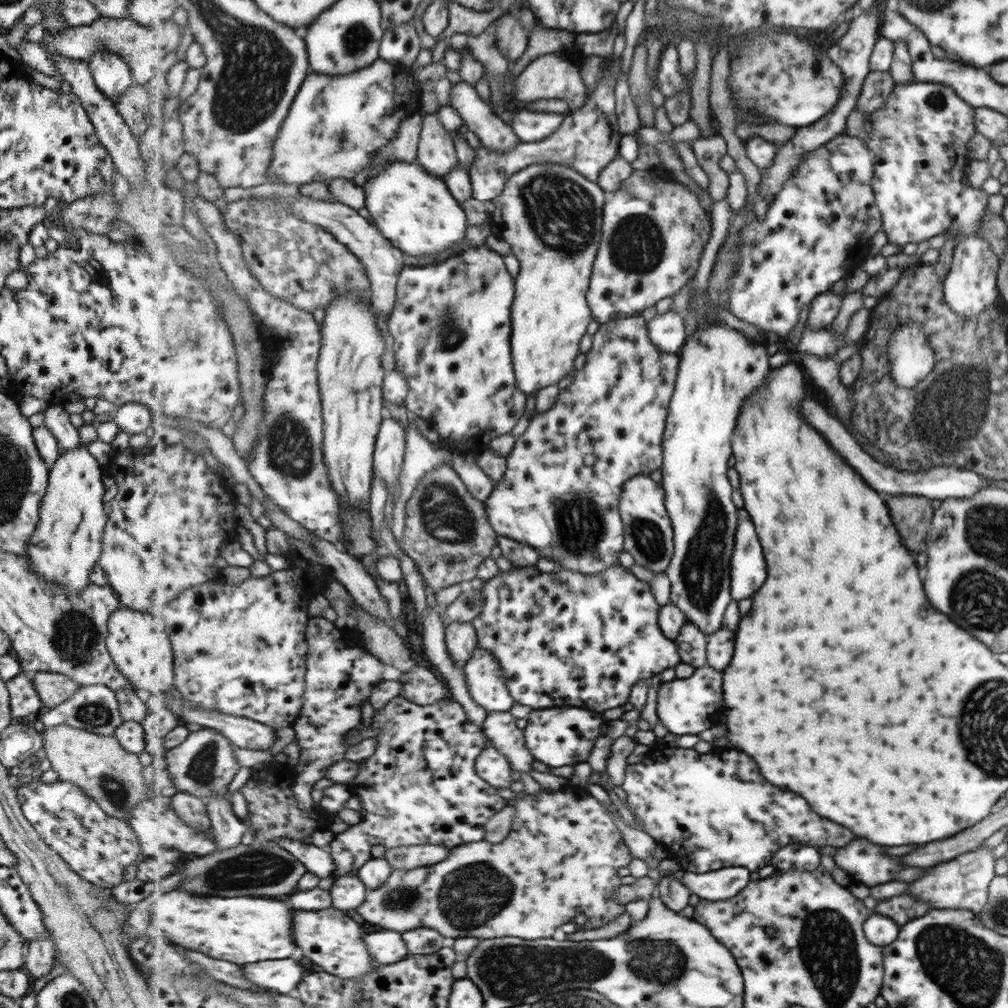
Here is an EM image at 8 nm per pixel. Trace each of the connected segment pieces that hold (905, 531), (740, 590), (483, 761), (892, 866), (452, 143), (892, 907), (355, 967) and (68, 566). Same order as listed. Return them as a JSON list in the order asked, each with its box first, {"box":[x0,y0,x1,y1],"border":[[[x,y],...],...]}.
[{"box":[885,493,932,552],"border":[[[899,493],[885,499],[891,511],[892,521],[905,538],[905,546],[915,552],[924,552],[927,531],[932,519],[931,500],[919,495]]]},{"box":[733,506,767,598],"border":[[[743,506],[738,510],[738,529],[733,553],[733,598],[751,598],[767,580],[767,564],[755,524]]]},{"box":[476,747,513,788],"border":[[[487,747],[477,757],[476,769],[481,778],[496,788],[509,788],[513,780],[511,761],[495,747]]]},{"box":[833,838,903,888],"border":[[[861,838],[841,846],[835,852],[833,860],[852,881],[857,880],[868,888],[893,880],[893,874],[903,868],[901,864],[897,864],[895,858],[881,854],[879,846]]]},{"box":[417,112,459,178],"border":[[[437,112],[424,116],[417,158],[429,174],[441,178],[459,165],[456,135],[440,123]]]},{"box":[872,896,930,927],"border":[[[895,896],[887,900],[877,901],[872,908],[873,913],[883,914],[887,918],[893,919],[893,922],[900,927],[906,922],[912,921],[913,918],[919,918],[929,912],[930,906],[921,902],[921,899],[913,899],[909,896]]]},{"box":[293,907,379,978],"border":[[[333,907],[318,911],[295,910],[293,928],[297,946],[307,958],[313,960],[311,964],[314,969],[336,974],[341,978],[359,978],[379,968],[379,963],[369,954],[361,923],[347,917],[343,910]]]},{"box":[24,446,107,595],"border":[[[85,446],[66,450],[48,469],[45,496],[41,498],[38,510],[38,521],[31,533],[24,557],[29,561],[30,569],[50,583],[57,583],[62,593],[74,595],[80,593],[89,583],[87,576],[99,558],[101,552],[102,530],[107,520],[102,507],[104,494],[101,482],[101,470],[95,458]]]}]

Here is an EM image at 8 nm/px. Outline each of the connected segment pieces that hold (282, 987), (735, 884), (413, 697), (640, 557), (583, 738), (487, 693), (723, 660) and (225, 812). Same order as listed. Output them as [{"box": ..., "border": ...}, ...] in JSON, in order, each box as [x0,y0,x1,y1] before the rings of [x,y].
[{"box":[243,958,309,994],"border":[[[293,958],[273,960],[273,962],[257,962],[253,966],[243,966],[246,977],[261,988],[276,990],[279,994],[296,994],[300,982],[309,973],[303,969],[301,962]]]},{"box":[665,866,751,901],"border":[[[737,866],[706,873],[673,871],[665,875],[682,880],[686,888],[701,900],[723,901],[739,895],[751,882],[751,870]]]},{"box":[398,665,449,706],"border":[[[419,665],[406,673],[400,673],[398,681],[402,684],[399,694],[421,706],[435,704],[449,691],[445,681],[435,669],[428,670]]]},{"box":[620,475,676,573],"border":[[[647,475],[634,477],[625,483],[620,500],[620,511],[625,527],[624,550],[635,557],[637,564],[654,570],[656,573],[665,573],[676,552],[676,532],[662,484],[653,482]]]},{"box":[524,707,606,767],"border":[[[581,707],[534,709],[529,715],[529,724],[524,730],[526,745],[536,760],[548,767],[573,766],[587,762],[597,744],[597,736],[601,734],[601,726],[606,722],[600,716],[601,714]]]},{"box":[463,645,516,712],"border":[[[480,645],[463,668],[471,696],[488,712],[509,712],[516,699],[509,692],[503,669],[495,655]]]},{"box":[708,626,736,671],"border":[[[722,626],[715,634],[708,635],[708,665],[724,671],[731,660],[736,646],[736,631]]]},{"box":[207,796,247,851],"border":[[[212,796],[207,799],[209,818],[212,819],[213,839],[219,851],[241,845],[247,823],[233,812],[233,806],[226,796]]]}]

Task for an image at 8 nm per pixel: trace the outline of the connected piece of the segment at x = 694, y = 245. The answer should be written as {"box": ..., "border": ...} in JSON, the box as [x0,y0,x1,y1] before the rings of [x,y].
{"box":[588,166,714,323],"border":[[[661,166],[649,171],[634,170],[617,192],[608,195],[604,217],[602,243],[588,292],[589,306],[599,323],[641,315],[643,310],[655,306],[659,300],[675,296],[683,286],[689,286],[700,269],[701,257],[712,240],[714,229],[712,208],[705,210],[699,196],[685,184],[671,178],[670,173]]]}

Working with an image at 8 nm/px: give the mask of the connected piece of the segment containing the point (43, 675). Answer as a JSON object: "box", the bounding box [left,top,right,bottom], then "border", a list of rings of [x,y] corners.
{"box":[28,672,79,708],"border":[[[36,672],[28,675],[43,707],[53,708],[69,698],[79,684],[68,676],[54,672]]]}

